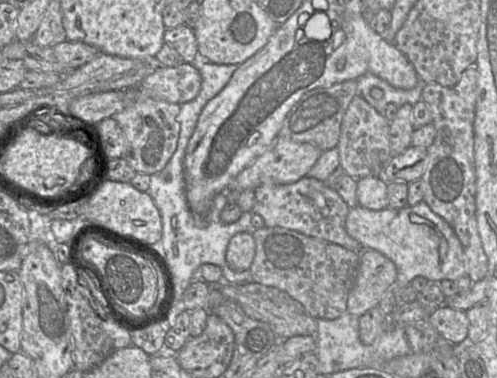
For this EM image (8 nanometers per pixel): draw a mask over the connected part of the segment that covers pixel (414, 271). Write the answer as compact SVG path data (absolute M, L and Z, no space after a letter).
M424 201L401 209L387 207L376 211L360 206L350 208L345 229L364 249L376 250L395 264L397 279L393 290L396 305L406 304L401 302L401 291L416 277L424 277L430 282L439 283L442 280L456 282L467 275L463 248L454 230Z

